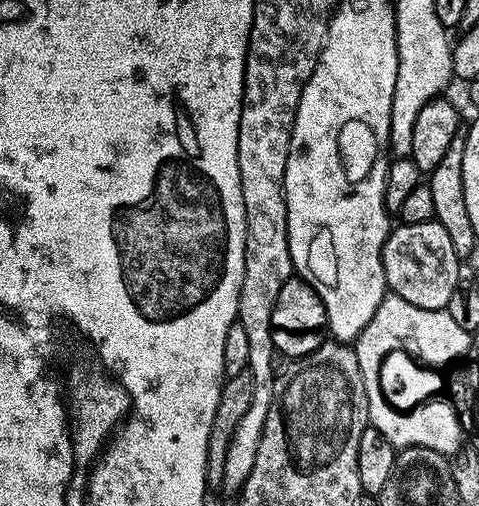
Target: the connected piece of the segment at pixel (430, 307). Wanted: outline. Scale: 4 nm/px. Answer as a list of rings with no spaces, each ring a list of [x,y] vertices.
[[[439,222],[421,225],[397,225],[390,230],[383,249],[383,269],[392,294],[399,296],[407,305],[428,311],[448,311],[451,297],[463,282],[463,261],[451,245],[447,229]]]

